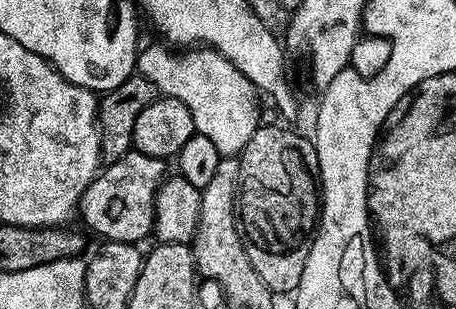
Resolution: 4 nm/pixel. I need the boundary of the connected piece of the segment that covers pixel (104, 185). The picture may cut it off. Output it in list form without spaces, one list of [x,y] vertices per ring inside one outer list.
[[[131,150],[123,154],[118,160],[106,163],[97,173],[97,177],[90,182],[87,190],[81,195],[79,205],[80,219],[85,219],[85,224],[93,232],[98,232],[102,241],[123,242],[124,244],[137,244],[153,230],[153,219],[155,218],[155,194],[159,190],[161,181],[166,179],[166,161],[159,158],[151,158],[147,154]]]

